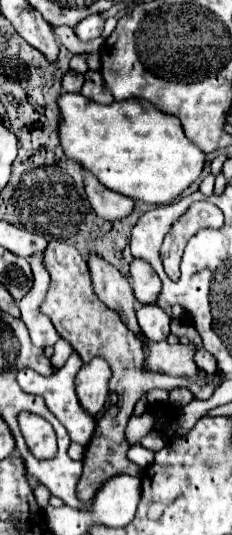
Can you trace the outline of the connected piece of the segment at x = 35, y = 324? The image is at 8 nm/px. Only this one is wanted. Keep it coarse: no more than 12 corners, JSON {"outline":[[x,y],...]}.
{"outline":[[42,254],[30,258],[34,286],[18,302],[34,346],[54,346],[60,338],[52,322],[40,314],[50,276]]}

